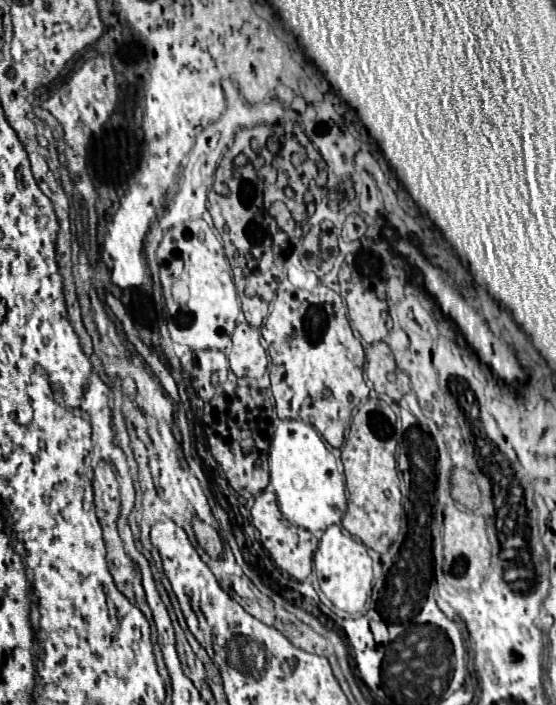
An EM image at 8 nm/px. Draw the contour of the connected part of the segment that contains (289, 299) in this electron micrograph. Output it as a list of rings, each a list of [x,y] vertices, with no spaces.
[[[316,284],[312,290],[280,290],[274,298],[272,312],[264,320],[260,332],[268,342],[268,354],[272,358],[270,380],[278,416],[300,418],[304,422],[310,422],[330,446],[340,448],[352,410],[360,404],[360,400],[368,398],[368,386],[362,378],[364,350],[360,340],[356,340],[352,334],[342,296],[324,284]]]

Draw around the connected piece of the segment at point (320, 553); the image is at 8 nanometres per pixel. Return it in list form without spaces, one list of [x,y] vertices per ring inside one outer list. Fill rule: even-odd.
[[[330,526],[320,536],[320,546],[314,554],[314,566],[318,574],[318,582],[322,592],[330,598],[330,602],[350,614],[356,614],[364,608],[368,600],[368,592],[372,592],[372,558],[368,556],[368,548],[346,534],[340,526]]]

